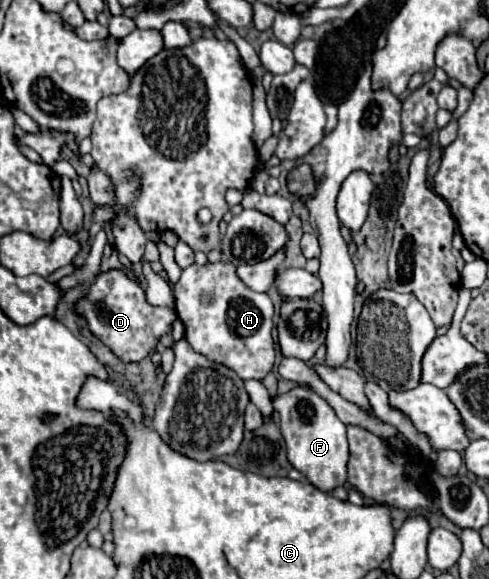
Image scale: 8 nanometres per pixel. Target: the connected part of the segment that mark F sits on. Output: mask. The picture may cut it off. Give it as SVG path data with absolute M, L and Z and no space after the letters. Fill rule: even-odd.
M294 387L292 391L274 397L274 409L280 417L280 431L286 441L286 455L314 487L332 493L348 479L348 441L346 425L336 417L334 409L318 397L310 387Z

